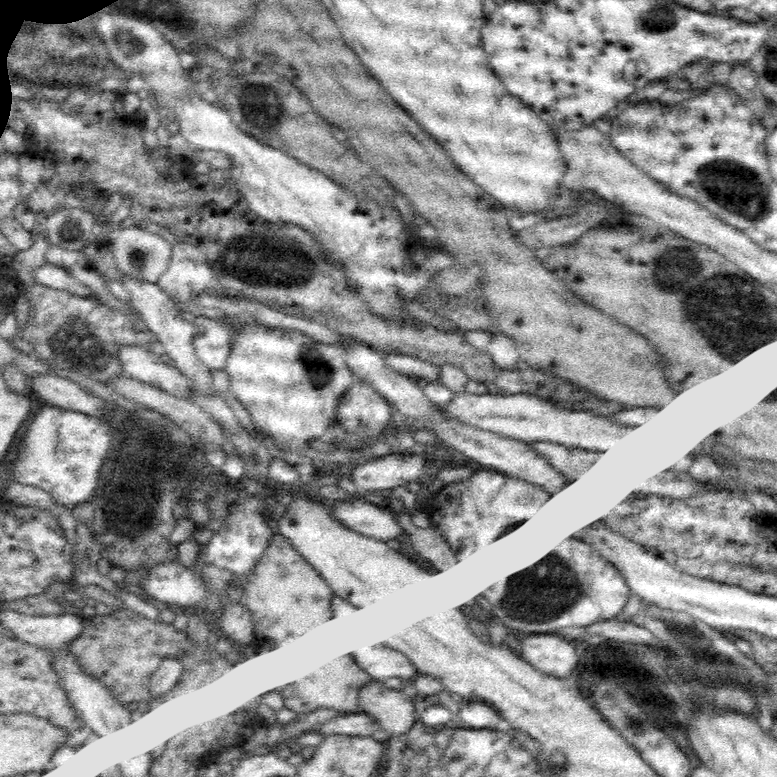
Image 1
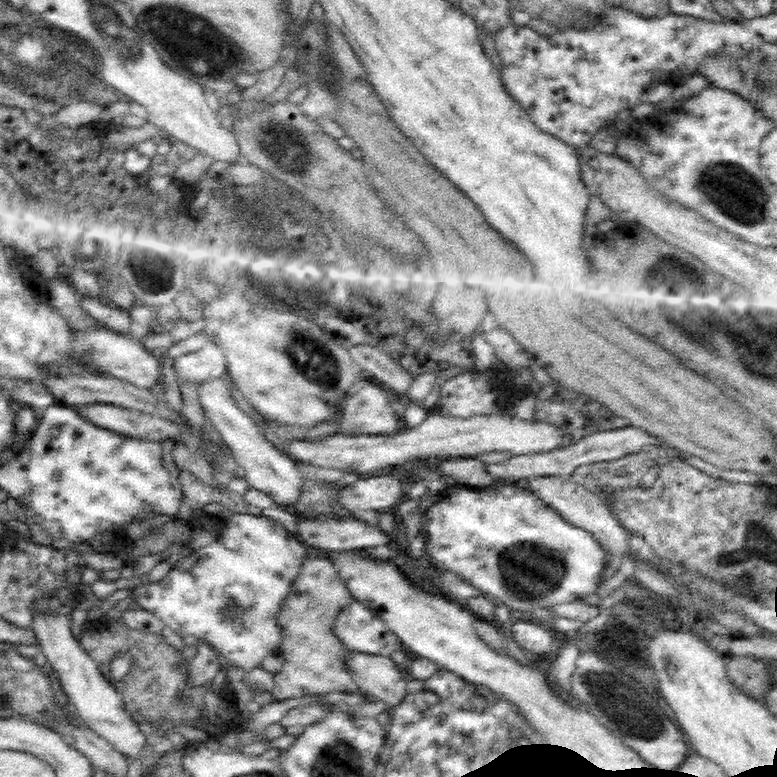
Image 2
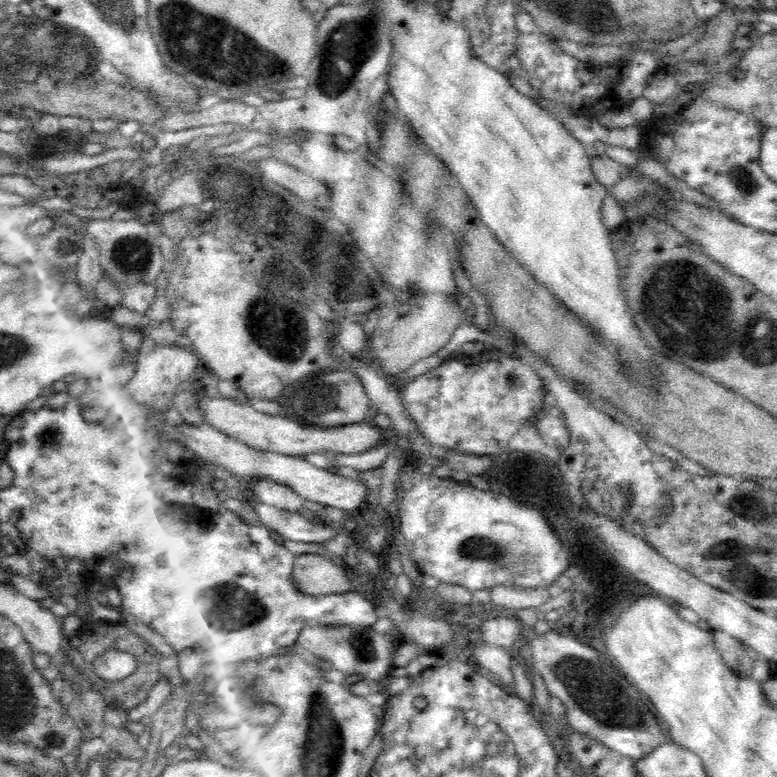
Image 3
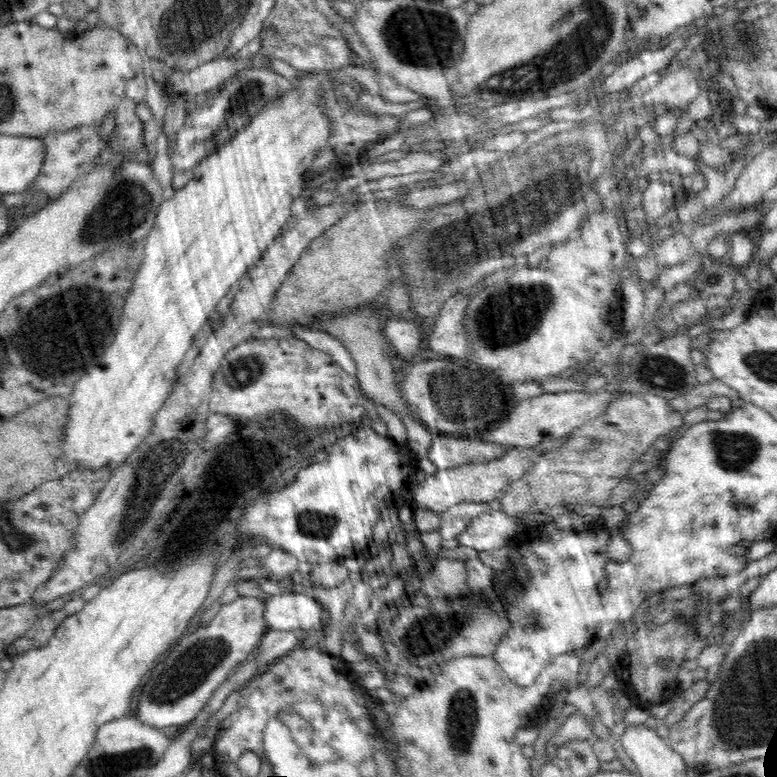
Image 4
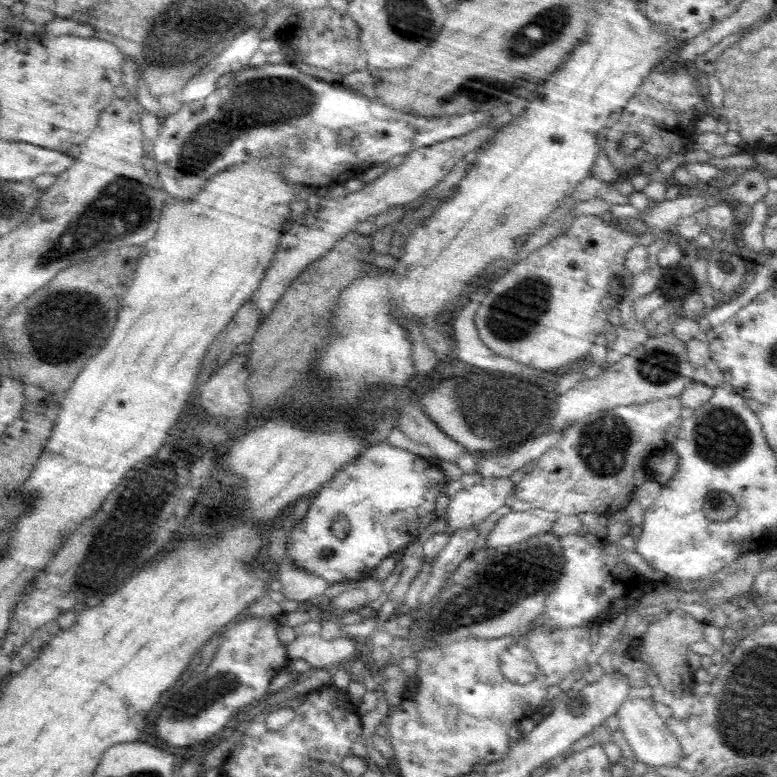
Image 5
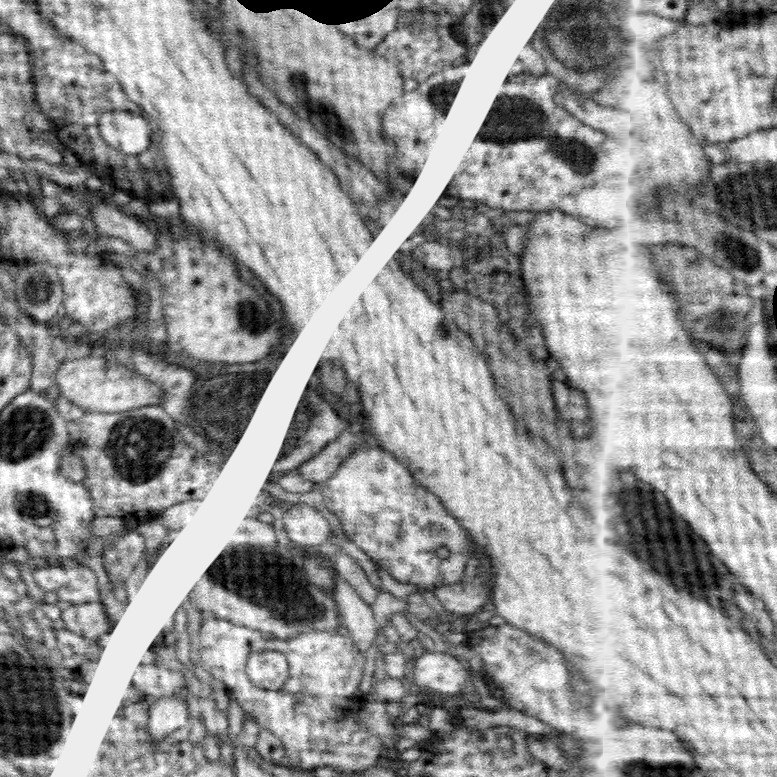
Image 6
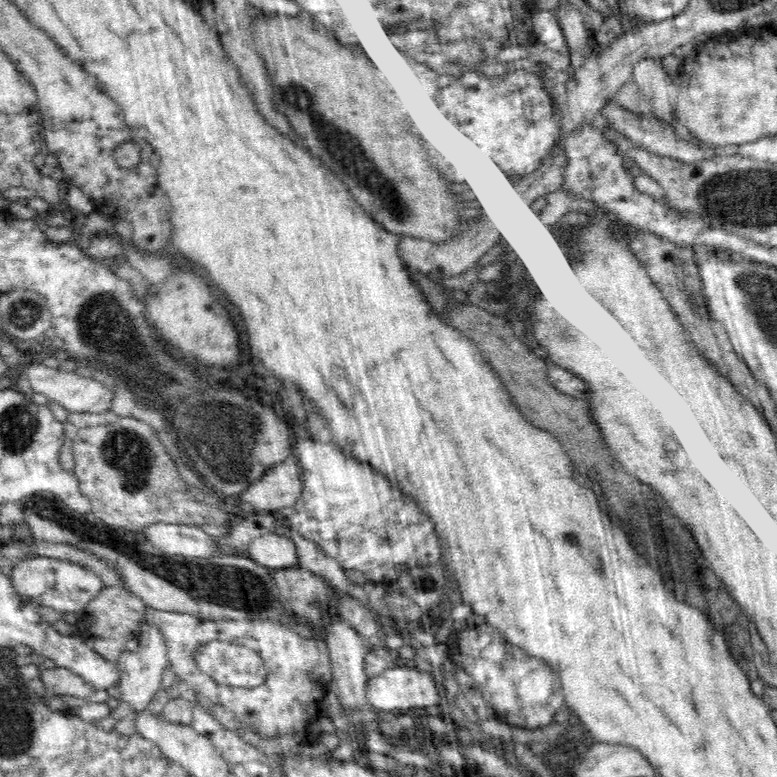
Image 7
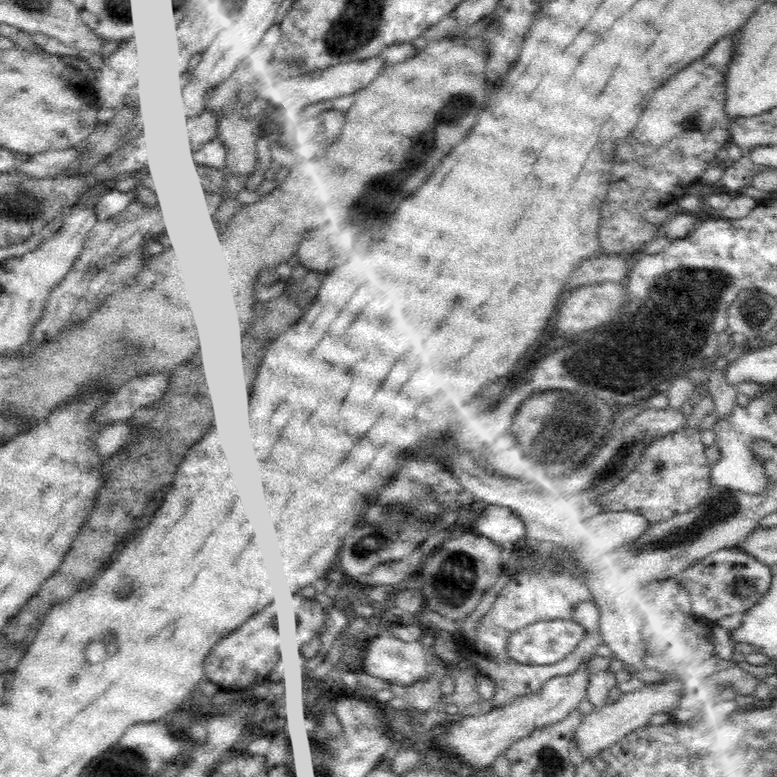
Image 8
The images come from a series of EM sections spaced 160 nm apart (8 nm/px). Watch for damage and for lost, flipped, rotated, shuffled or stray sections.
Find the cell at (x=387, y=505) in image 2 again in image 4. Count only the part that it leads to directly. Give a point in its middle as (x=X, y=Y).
(x=473, y=484)

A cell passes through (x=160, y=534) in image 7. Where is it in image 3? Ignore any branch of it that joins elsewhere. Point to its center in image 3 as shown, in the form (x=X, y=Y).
(x=290, y=525)

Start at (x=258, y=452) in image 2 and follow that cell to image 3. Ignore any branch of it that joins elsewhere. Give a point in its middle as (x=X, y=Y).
(x=270, y=493)

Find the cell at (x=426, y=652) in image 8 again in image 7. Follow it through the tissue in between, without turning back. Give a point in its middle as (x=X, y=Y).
(x=400, y=688)

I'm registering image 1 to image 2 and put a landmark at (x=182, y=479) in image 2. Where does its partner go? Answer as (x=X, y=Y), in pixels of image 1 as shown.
(x=166, y=465)

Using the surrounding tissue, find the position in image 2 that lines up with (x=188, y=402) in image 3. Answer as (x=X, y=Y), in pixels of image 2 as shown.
(x=201, y=411)

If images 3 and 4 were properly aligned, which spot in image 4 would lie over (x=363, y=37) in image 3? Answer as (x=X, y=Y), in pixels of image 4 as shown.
(x=419, y=47)

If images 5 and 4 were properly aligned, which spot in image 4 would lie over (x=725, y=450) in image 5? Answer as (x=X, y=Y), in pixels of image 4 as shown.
(x=742, y=448)

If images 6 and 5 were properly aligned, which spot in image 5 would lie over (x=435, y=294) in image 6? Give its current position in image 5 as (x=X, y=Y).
(x=339, y=275)

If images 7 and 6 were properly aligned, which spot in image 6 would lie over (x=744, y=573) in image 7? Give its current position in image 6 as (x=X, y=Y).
(x=746, y=568)

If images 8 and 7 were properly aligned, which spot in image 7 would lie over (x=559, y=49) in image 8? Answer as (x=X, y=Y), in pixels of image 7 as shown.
(x=206, y=56)

